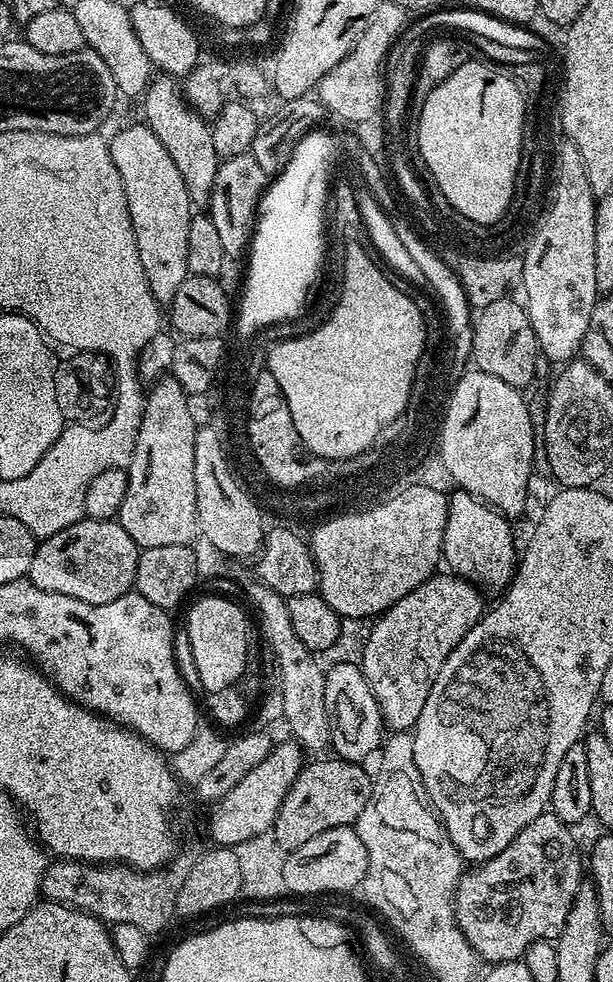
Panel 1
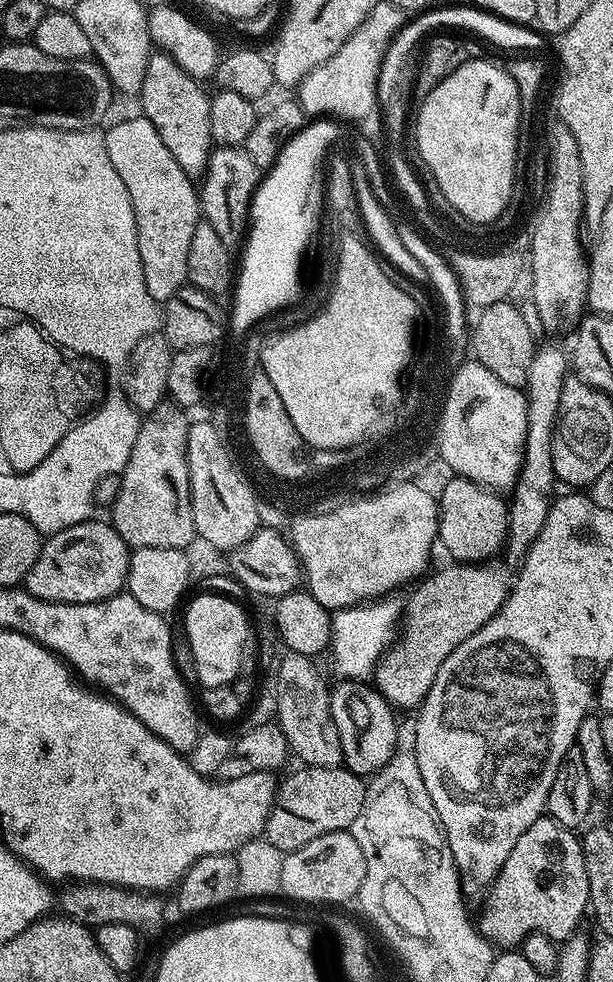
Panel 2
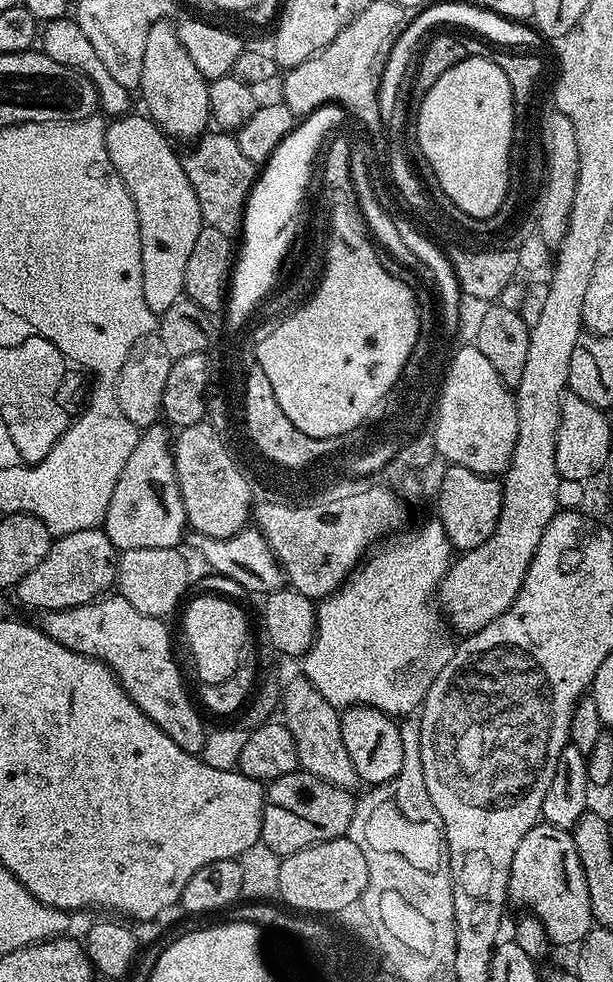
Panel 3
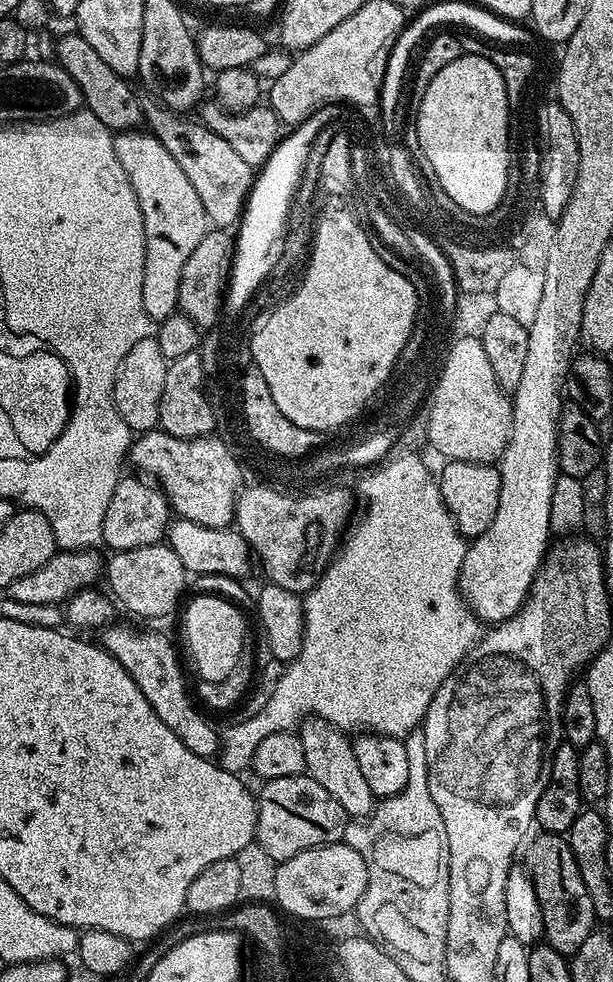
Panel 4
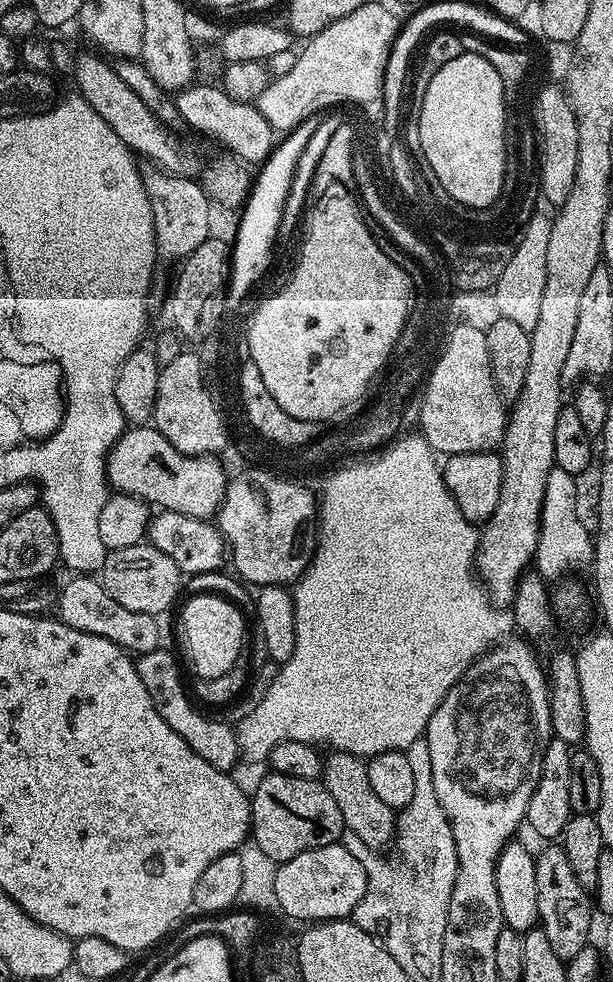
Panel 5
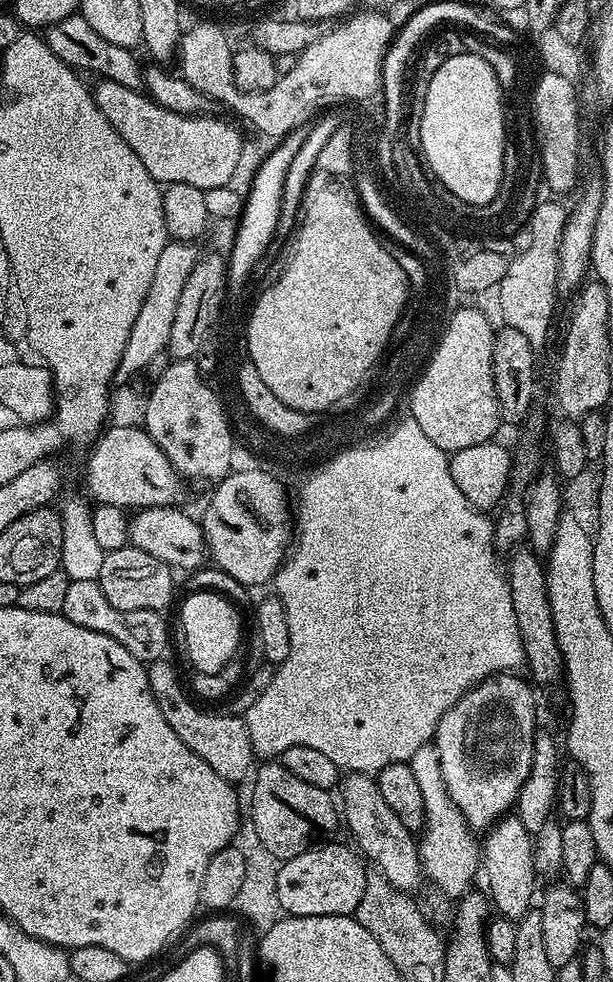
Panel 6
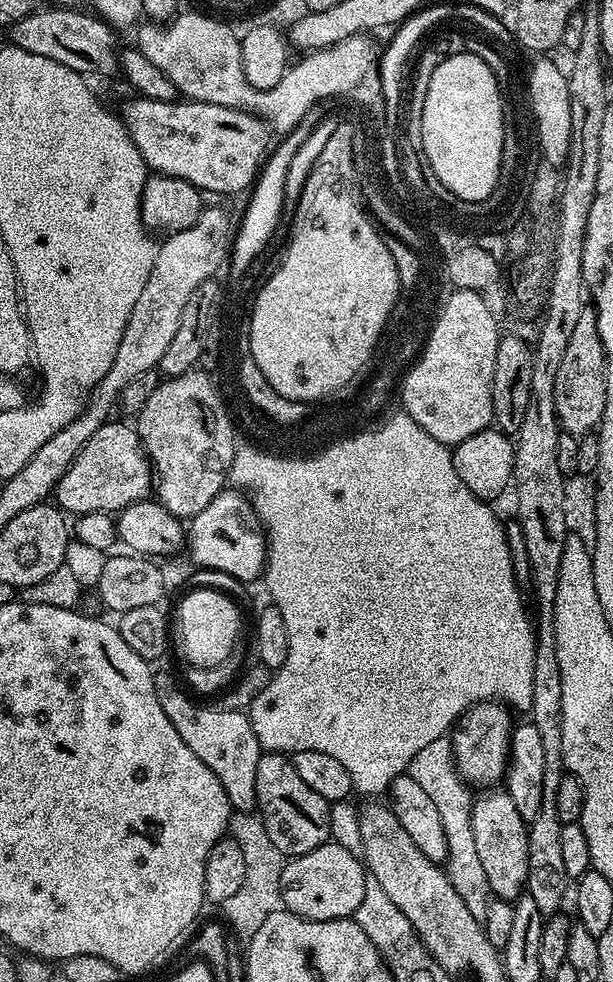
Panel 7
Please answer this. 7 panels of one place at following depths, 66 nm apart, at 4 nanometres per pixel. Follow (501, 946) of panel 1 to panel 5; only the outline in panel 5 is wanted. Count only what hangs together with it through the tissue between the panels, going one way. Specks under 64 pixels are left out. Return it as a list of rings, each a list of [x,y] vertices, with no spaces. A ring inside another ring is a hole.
[[[552,842],[536,856],[536,881],[538,882],[538,902],[540,903],[539,927],[546,930],[546,938],[550,938],[550,946],[554,946],[554,954],[567,961],[578,954],[578,950],[589,947],[588,935],[592,932],[592,912],[594,900],[589,889],[578,882],[574,870],[570,866],[570,858],[566,858],[559,843]]]

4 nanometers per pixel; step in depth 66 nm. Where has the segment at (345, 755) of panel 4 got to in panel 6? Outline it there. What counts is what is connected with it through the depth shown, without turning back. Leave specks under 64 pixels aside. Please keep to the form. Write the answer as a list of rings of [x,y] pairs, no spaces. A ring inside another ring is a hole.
[[[361,772],[347,773],[338,785],[338,800],[342,805],[343,827],[348,827],[349,834],[356,839],[355,847],[359,855],[371,867],[373,864],[376,867],[373,869],[387,878],[393,888],[400,892],[415,893],[415,888],[419,886],[420,880],[422,881],[417,837],[409,832],[406,826],[402,826],[398,814],[394,814],[394,810],[386,806],[382,790],[378,790],[375,779],[372,776],[364,776]]]

